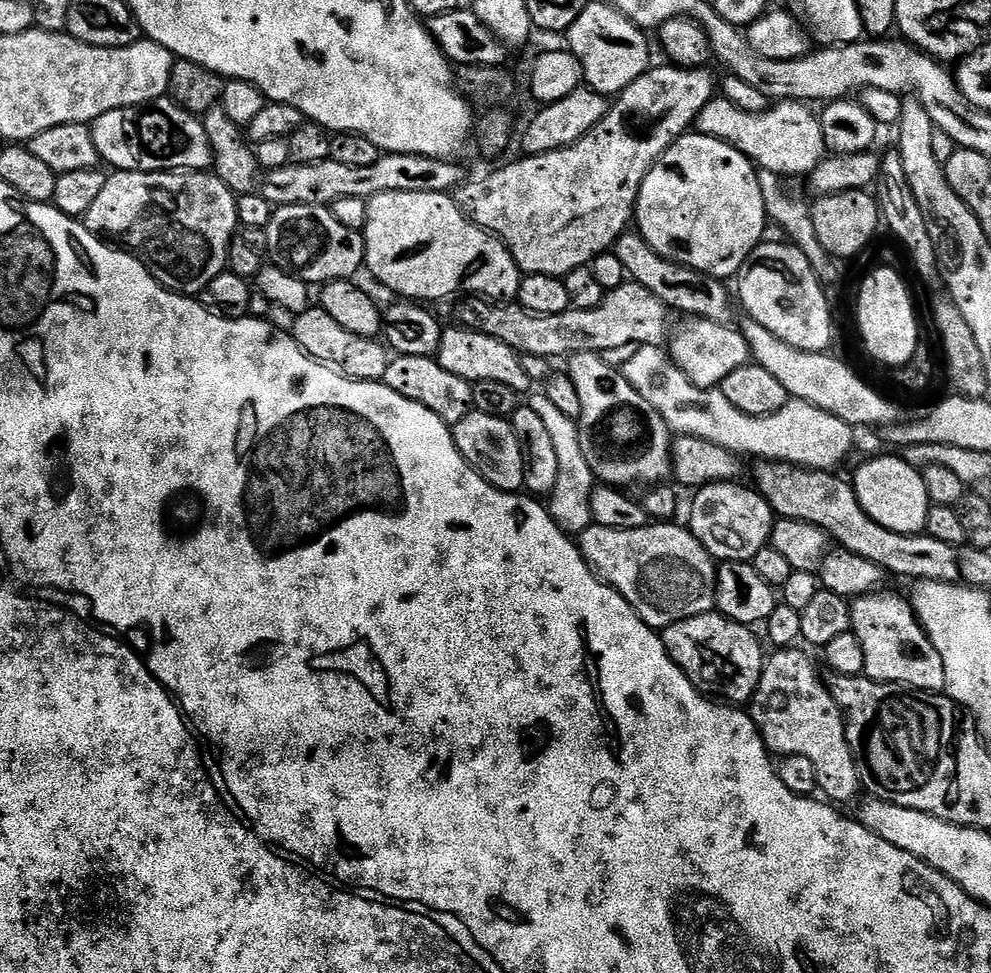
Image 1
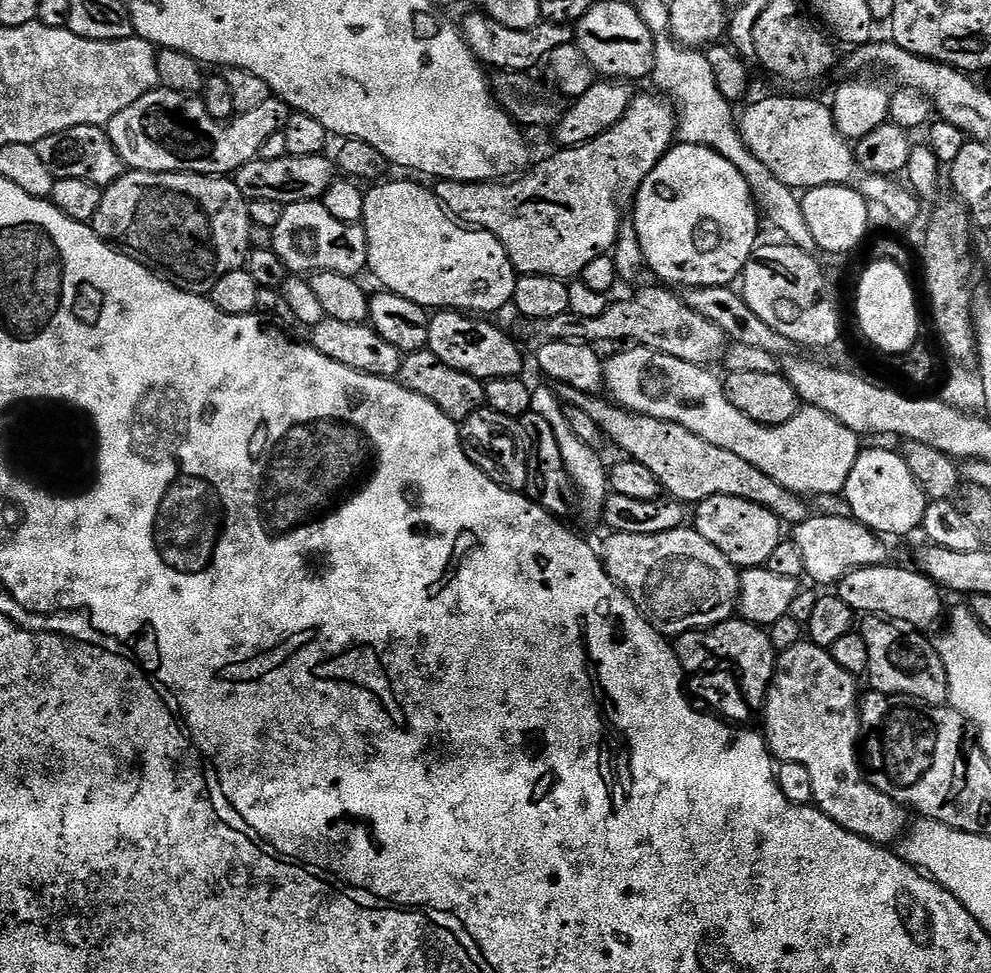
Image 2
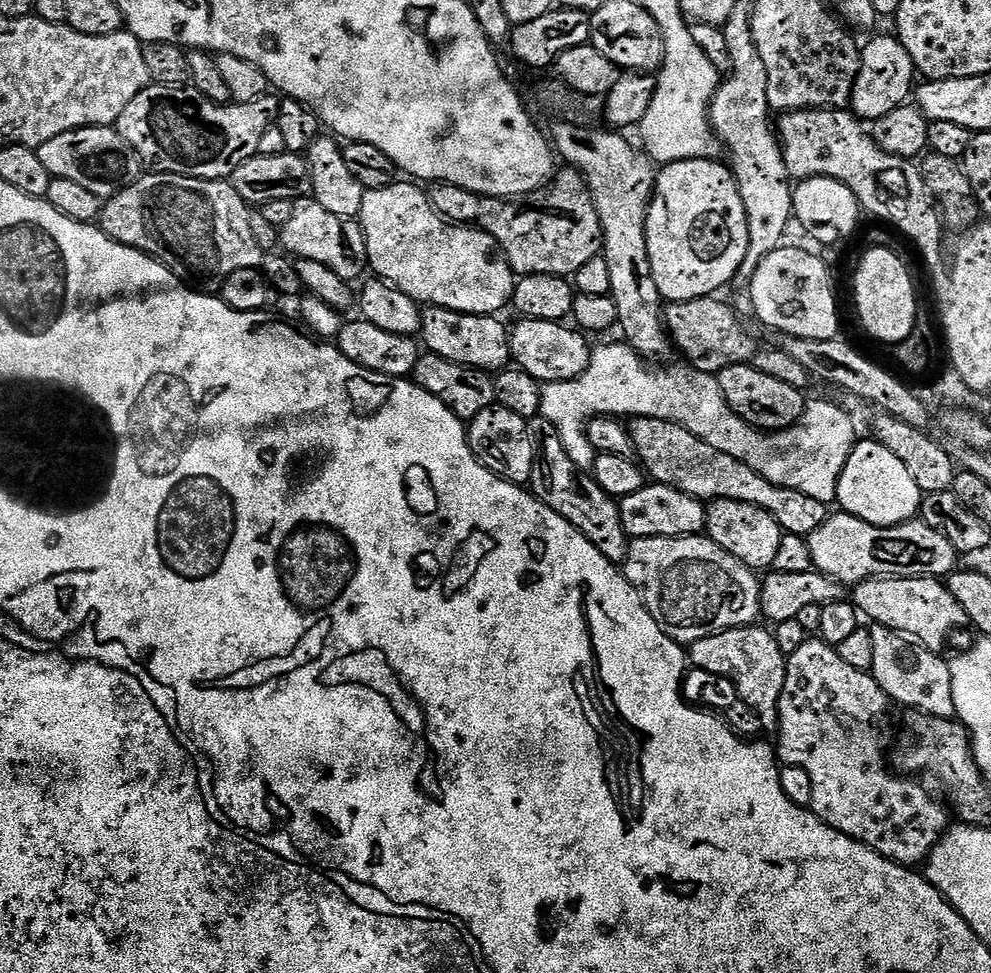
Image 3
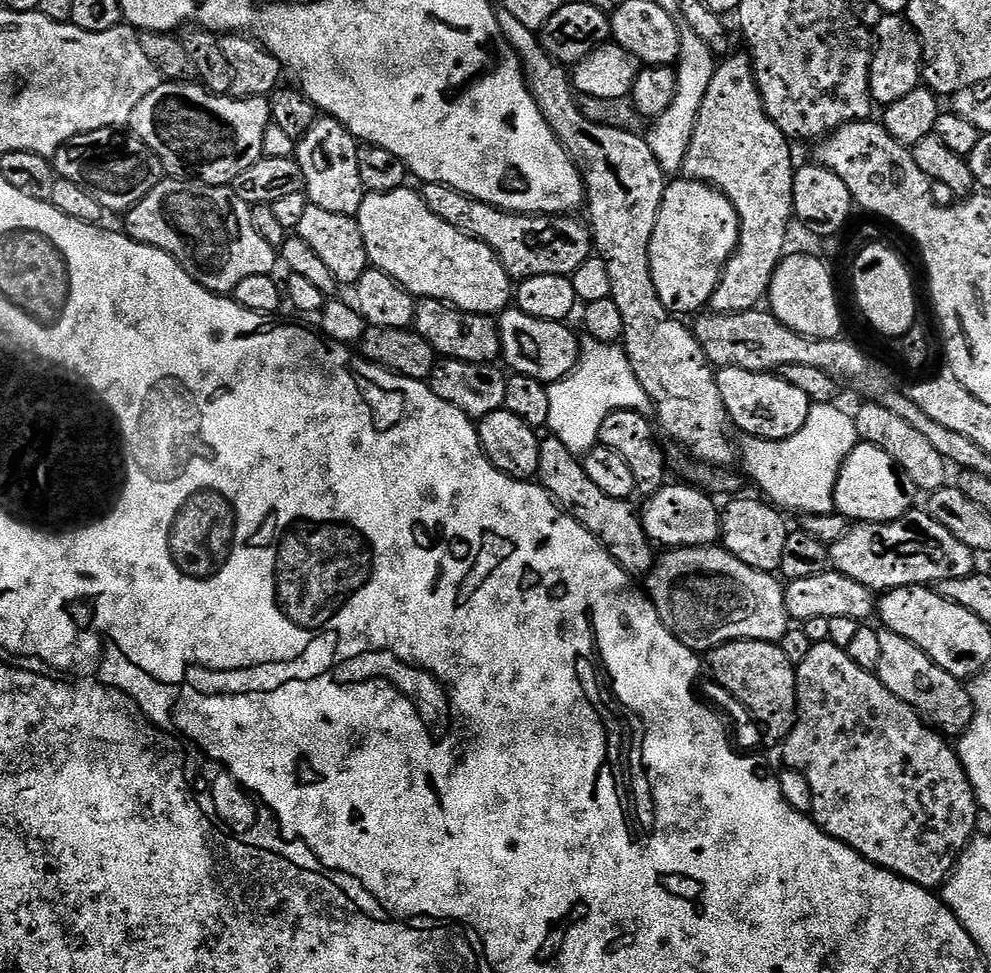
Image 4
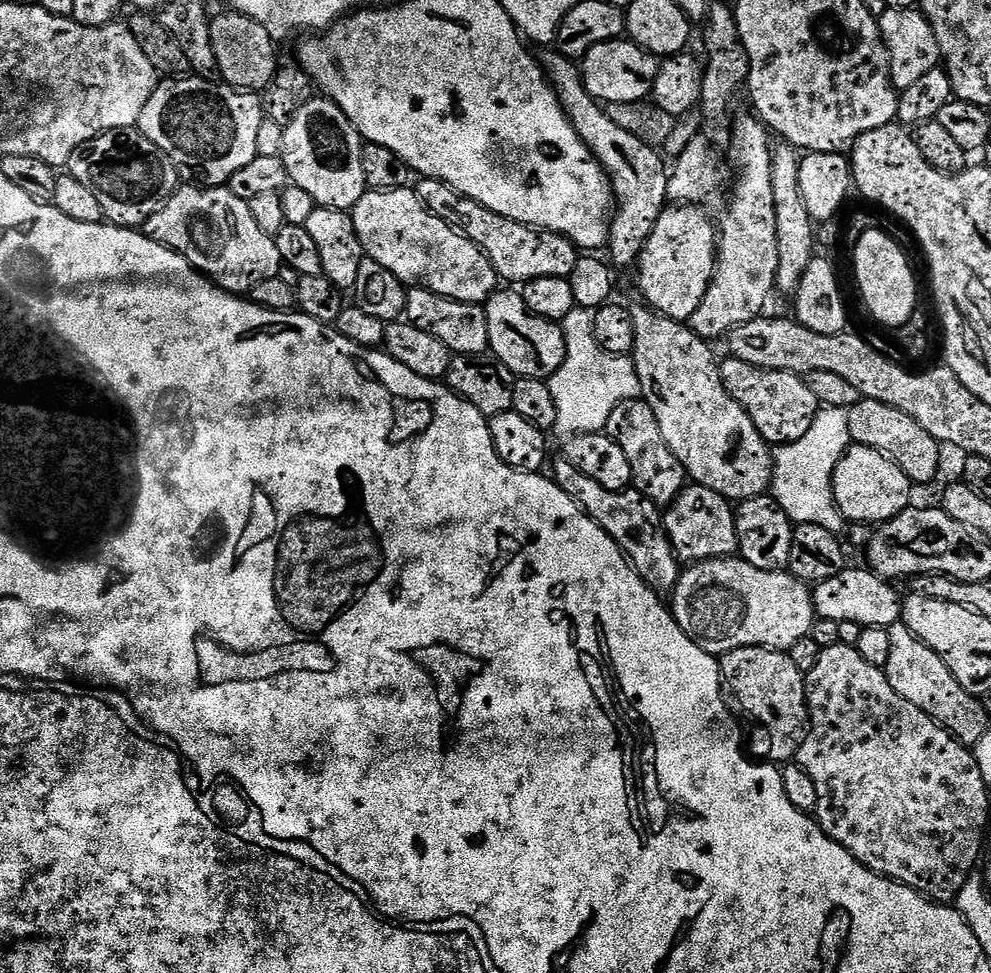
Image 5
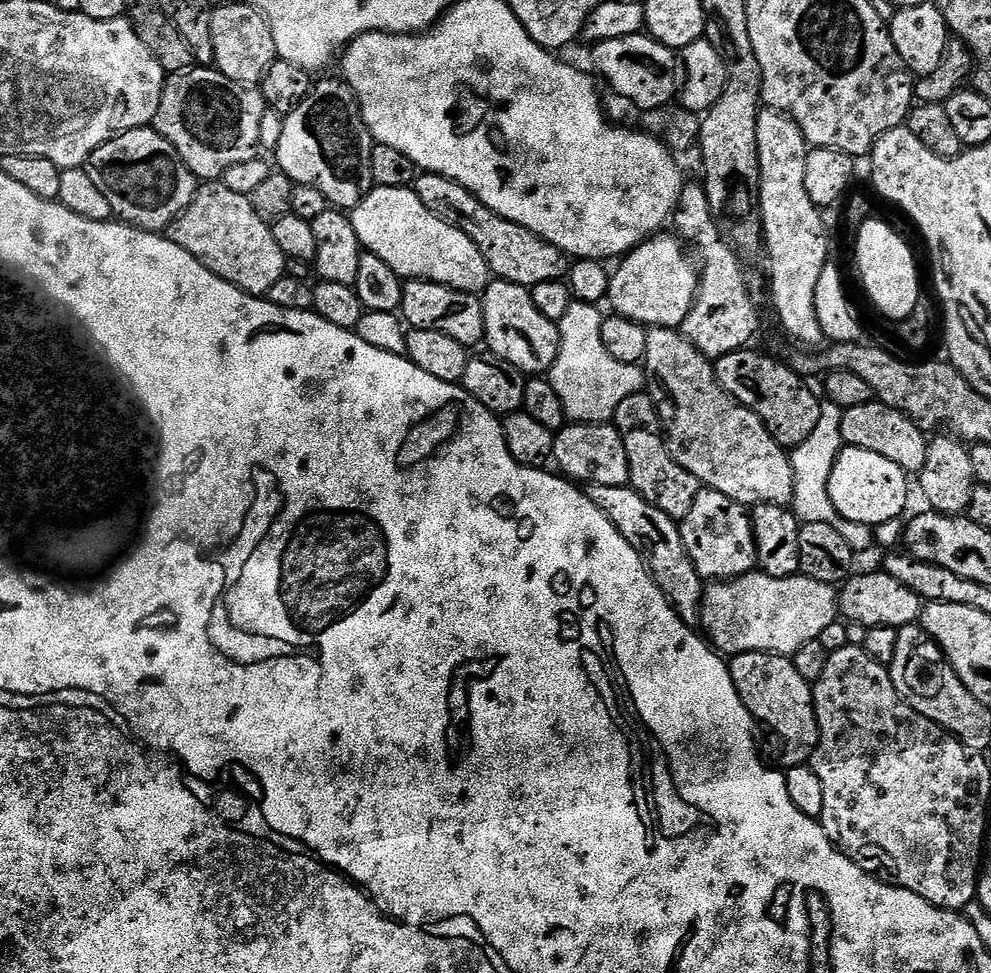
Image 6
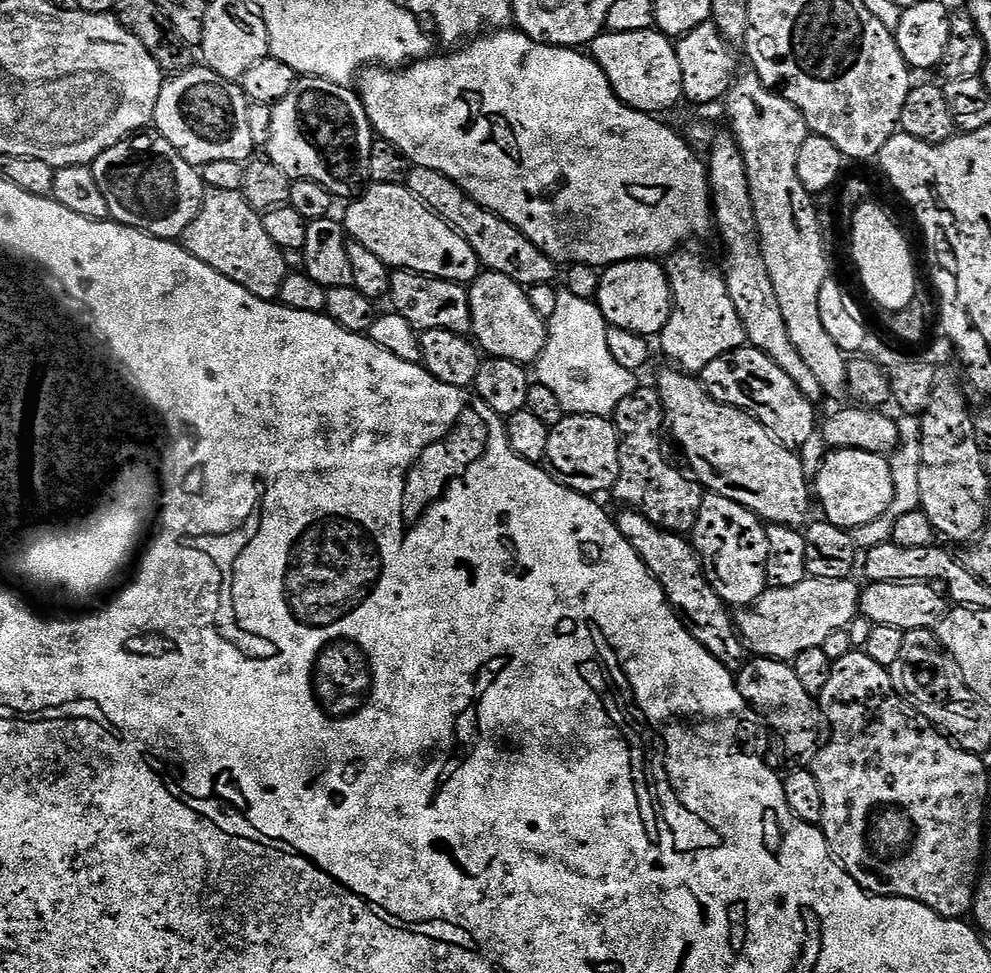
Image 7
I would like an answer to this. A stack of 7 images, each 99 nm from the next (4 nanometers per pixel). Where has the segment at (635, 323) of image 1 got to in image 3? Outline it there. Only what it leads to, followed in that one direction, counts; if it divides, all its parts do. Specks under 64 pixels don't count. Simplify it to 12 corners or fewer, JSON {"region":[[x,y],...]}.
{"region":[[716,296],[668,304],[671,341],[698,372],[719,374],[758,351]]}

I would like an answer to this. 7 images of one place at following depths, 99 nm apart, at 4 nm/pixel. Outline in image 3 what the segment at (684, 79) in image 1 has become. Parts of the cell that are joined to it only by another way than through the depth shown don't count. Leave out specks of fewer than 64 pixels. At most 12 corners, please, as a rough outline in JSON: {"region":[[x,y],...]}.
{"region":[[588,181],[529,196],[433,183],[445,220],[489,232],[520,276],[572,278],[601,255]]}

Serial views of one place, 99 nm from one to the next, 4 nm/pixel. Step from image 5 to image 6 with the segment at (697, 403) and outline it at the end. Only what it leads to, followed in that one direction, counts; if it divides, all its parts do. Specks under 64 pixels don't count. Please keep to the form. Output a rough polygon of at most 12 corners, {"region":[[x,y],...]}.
{"region":[[648,328],[668,452],[745,506],[791,505],[789,453],[683,331]]}

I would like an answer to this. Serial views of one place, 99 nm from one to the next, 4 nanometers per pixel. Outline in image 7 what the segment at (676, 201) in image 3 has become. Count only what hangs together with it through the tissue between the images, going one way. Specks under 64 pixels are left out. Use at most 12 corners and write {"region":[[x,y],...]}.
{"region":[[659,259],[609,264],[595,301],[609,326],[659,337],[672,287]]}

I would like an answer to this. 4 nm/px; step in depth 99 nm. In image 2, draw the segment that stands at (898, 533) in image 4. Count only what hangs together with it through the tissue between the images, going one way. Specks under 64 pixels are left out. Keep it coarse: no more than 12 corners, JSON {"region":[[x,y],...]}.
{"region":[[809,514],[791,529],[804,576],[836,586],[889,563],[885,541],[851,515]]}

